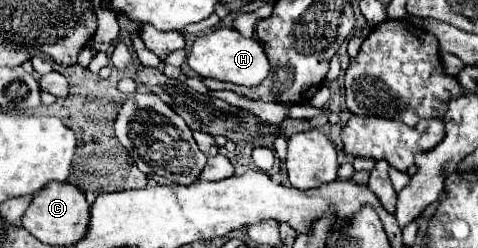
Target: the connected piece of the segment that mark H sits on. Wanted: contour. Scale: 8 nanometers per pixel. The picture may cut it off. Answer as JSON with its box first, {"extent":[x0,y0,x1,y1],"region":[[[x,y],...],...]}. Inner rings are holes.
{"extent":[186,28,270,86],"region":[[[216,28],[208,36],[198,38],[188,50],[186,62],[202,78],[214,78],[240,86],[258,86],[270,72],[270,64],[262,44],[256,38],[244,38],[234,28]]]}

